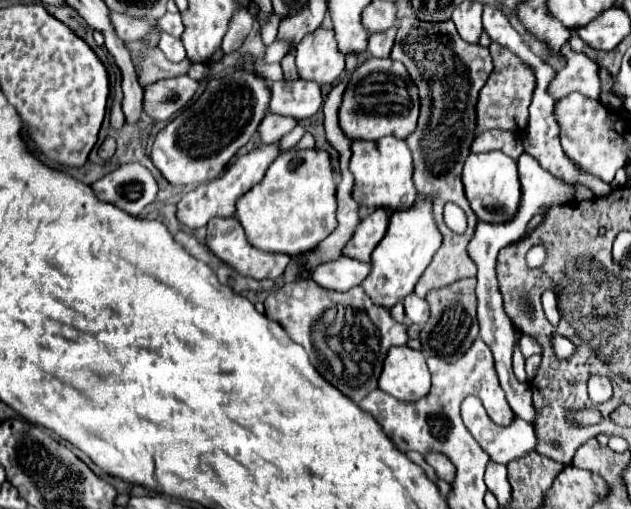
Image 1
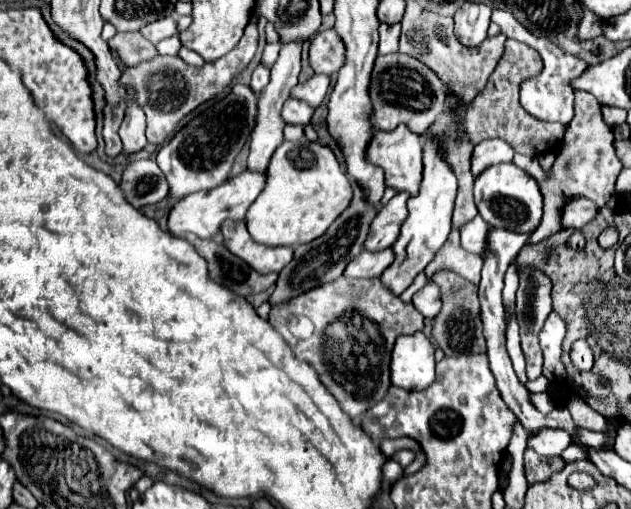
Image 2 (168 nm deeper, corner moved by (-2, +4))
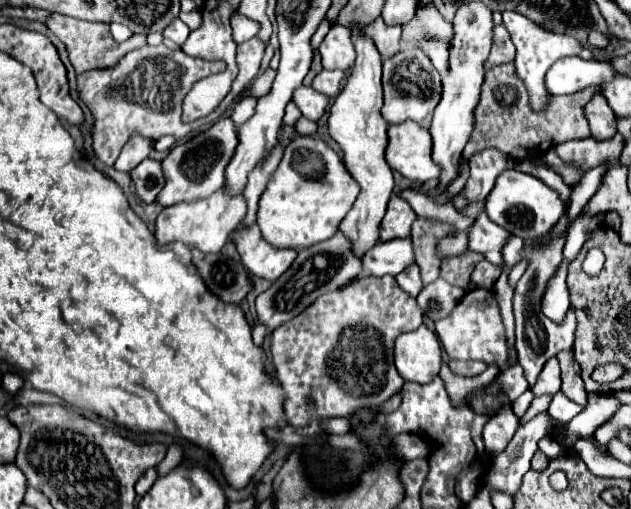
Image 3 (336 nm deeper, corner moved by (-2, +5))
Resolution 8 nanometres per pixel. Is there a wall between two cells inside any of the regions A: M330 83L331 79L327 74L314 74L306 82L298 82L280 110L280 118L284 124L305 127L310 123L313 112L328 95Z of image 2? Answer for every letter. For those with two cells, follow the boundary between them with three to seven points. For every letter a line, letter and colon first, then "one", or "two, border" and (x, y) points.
A: two, border (290, 97), (305, 101), (314, 109)

